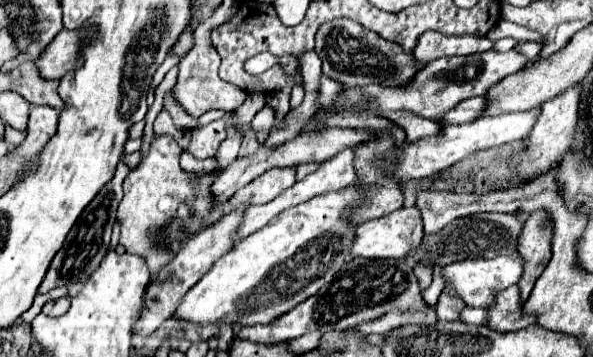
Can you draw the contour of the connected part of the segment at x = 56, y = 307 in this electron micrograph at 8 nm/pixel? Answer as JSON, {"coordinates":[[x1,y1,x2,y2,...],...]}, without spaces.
{"coordinates":[[60,297,58,301,48,301,44,305,44,315,48,317,60,317,68,311,68,305,70,305,70,297]]}

